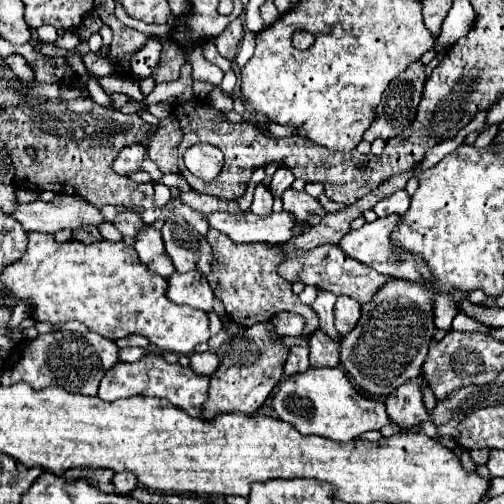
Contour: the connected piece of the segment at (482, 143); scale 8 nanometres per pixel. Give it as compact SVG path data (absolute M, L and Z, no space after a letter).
M490 126L486 132L482 132L482 134L476 138L476 142L474 142L474 148L476 148L476 150L482 150L482 148L490 146L492 138L496 136L496 132L498 132L498 126Z

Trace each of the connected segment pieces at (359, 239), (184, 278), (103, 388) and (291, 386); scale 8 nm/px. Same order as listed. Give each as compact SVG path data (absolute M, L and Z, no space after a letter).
M386 216L386 218L378 218L372 224L364 224L360 230L350 230L338 244L338 248L366 264L366 266L374 266L378 274L390 274L396 278L408 278L408 280L416 280L422 282L422 278L426 276L426 262L422 262L422 258L410 258L410 254L406 254L406 258L398 258L398 254L394 254L394 246L390 246L390 230L394 228L394 222L398 222L398 216Z
M174 272L170 278L170 288L168 288L168 298L176 304L188 304L198 310L212 310L214 304L214 292L208 284L208 280L198 272Z
M146 354L134 364L122 364L122 362L114 364L100 382L98 398L114 402L118 398L132 398L132 396L156 396L182 408L186 414L198 418L202 412L202 404L208 398L208 380L210 376L198 376L190 368L182 368L180 364L168 364L160 354Z
M310 366L308 370L282 380L278 384L278 390L274 392L272 408L284 422L296 426L296 430L300 430L302 434L316 434L338 442L350 442L356 436L368 430L380 430L390 422L384 402L360 396L340 366L336 368Z

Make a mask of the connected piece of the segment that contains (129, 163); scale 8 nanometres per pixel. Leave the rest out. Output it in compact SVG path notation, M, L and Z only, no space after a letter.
M128 144L120 150L118 158L112 162L112 170L120 176L128 176L136 172L146 158L146 146L144 144Z

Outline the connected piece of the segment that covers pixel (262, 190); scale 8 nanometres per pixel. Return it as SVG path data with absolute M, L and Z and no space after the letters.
M262 182L254 188L254 200L250 206L250 212L254 214L270 214L272 212L272 192Z

